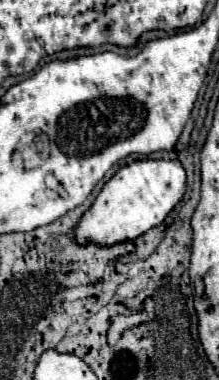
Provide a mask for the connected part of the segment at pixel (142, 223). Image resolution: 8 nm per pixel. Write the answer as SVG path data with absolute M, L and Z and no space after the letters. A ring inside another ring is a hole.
M161 158L131 162L119 168L115 176L105 182L93 206L83 214L75 234L79 234L79 242L83 242L83 238L91 238L91 242L103 242L103 246L123 242L123 238L137 238L165 220L173 206L183 198L185 184L187 176L179 160Z

